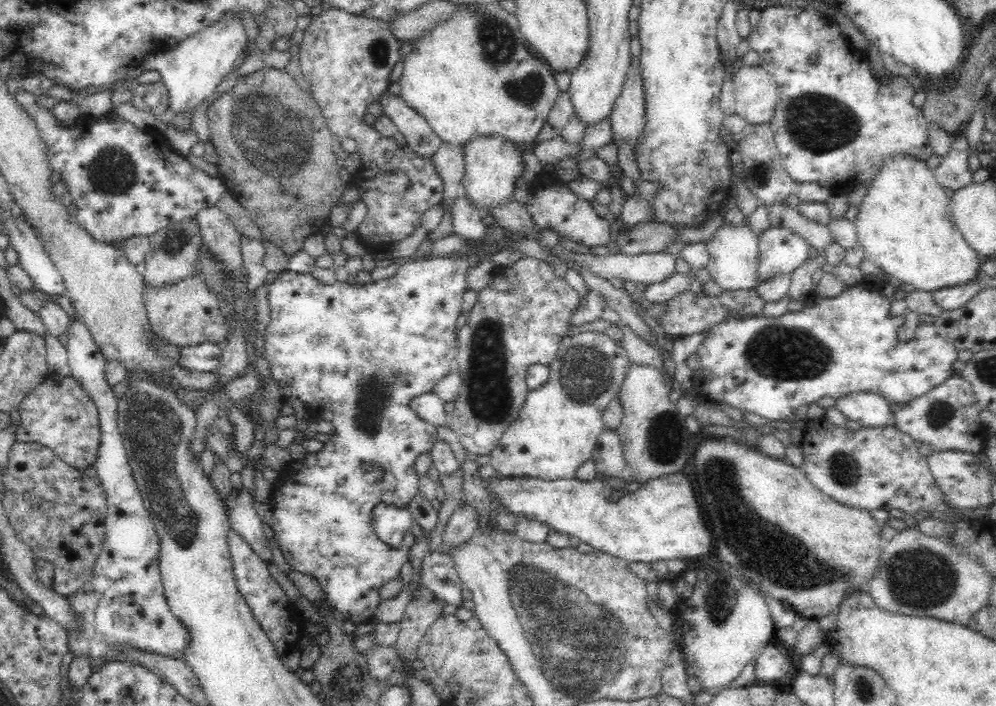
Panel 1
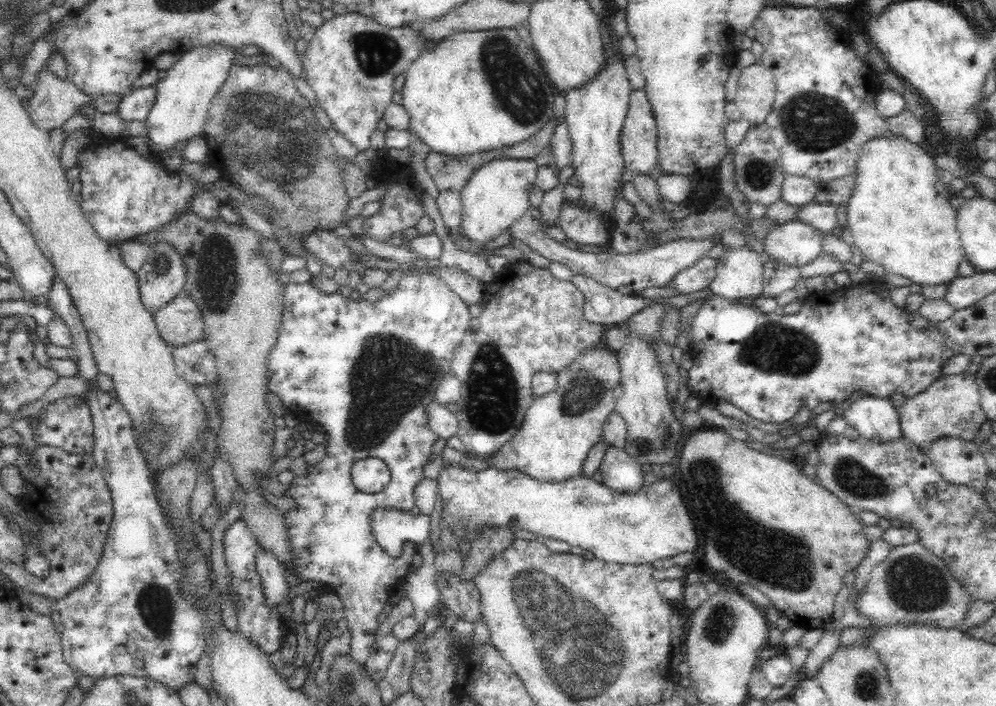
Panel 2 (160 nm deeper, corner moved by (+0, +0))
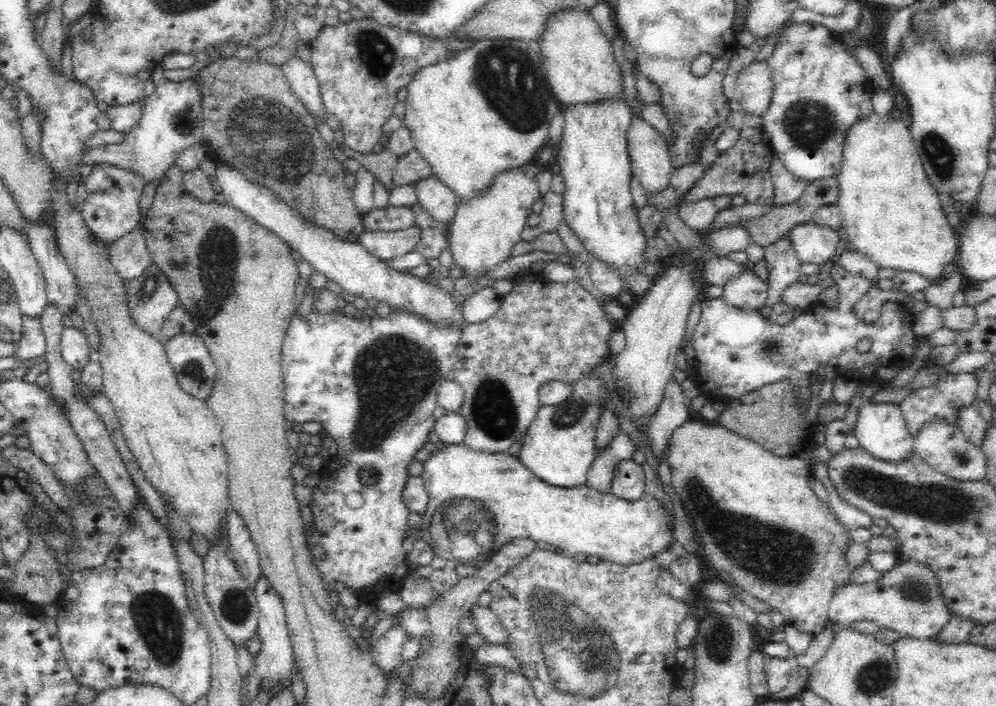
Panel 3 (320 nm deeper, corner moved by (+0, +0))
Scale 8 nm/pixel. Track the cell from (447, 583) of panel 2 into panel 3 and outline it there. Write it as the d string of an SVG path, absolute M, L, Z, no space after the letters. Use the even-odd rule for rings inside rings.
M472 605L469 617L474 621L474 627L478 629L487 642L498 646L506 646L509 649L509 634L503 627L502 621L496 616L491 608Z

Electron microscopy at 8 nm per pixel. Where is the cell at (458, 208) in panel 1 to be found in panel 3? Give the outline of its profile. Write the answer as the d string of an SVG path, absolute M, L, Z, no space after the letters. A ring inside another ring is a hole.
M434 176L420 178L413 183L416 187L416 203L420 204L440 222L448 222L454 218L461 203L448 187Z

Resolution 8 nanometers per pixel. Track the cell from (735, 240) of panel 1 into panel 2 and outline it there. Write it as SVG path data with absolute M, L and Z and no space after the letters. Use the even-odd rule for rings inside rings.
M729 248L719 259L710 292L731 301L754 304L763 291L763 261L754 250Z

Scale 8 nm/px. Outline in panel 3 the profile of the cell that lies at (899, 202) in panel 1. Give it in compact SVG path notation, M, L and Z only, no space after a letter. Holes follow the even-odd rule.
M894 110L886 115L873 113L870 117L858 118L858 120L846 130L846 138L844 138L844 142L842 142L842 166L840 166L836 181L838 181L838 198L836 204L838 205L841 216L840 226L846 230L850 243L857 249L856 251L868 255L871 260L884 268L896 268L896 270L906 272L912 270L922 274L922 276L926 276L926 278L935 278L938 281L944 278L942 275L944 265L948 264L948 262L952 262L952 260L957 261L958 259L958 232L947 223L940 207L939 194L932 188L932 184L930 184L928 177L926 177L926 171L923 169L922 161L914 146L908 125L906 125L904 120L900 117L894 117Z

